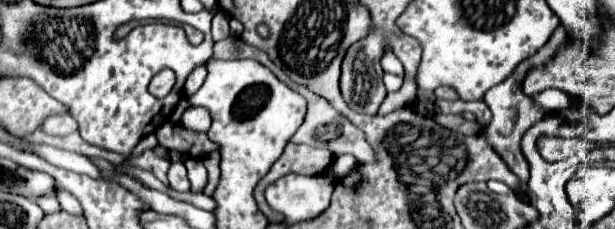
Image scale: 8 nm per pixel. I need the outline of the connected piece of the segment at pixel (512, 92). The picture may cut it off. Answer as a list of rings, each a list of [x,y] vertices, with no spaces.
[[[558,26],[556,32],[552,34],[552,38],[548,40],[548,44],[544,44],[544,48],[540,52],[536,52],[536,56],[530,56],[528,60],[520,62],[520,66],[516,68],[516,72],[512,72],[512,76],[508,80],[504,80],[504,84],[498,84],[496,88],[490,88],[486,92],[486,98],[484,98],[486,104],[488,104],[488,108],[492,110],[492,116],[494,118],[480,132],[486,134],[490,146],[506,160],[508,168],[512,168],[512,172],[520,178],[520,182],[526,182],[528,180],[528,162],[526,162],[526,158],[524,158],[524,154],[520,150],[520,140],[522,140],[522,136],[524,136],[524,132],[528,128],[532,128],[536,122],[540,122],[540,120],[544,120],[548,116],[548,114],[544,114],[544,110],[532,98],[524,96],[524,92],[522,92],[522,80],[526,78],[526,74],[530,70],[548,64],[566,42],[568,42],[568,34],[566,34],[564,26]]]

